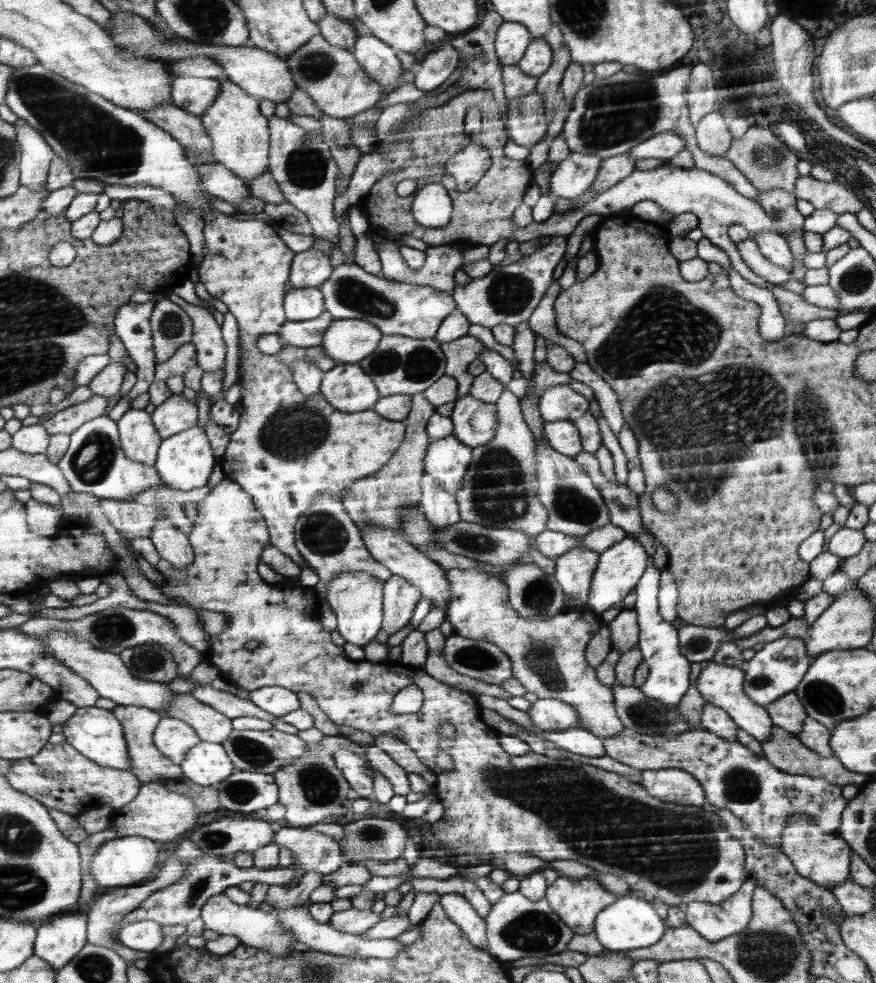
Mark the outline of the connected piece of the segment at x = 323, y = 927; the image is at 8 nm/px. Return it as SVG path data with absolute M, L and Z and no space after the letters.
M310 898L308 903L302 906L289 908L288 910L280 911L279 924L285 930L291 930L297 942L300 942L303 947L319 950L320 952L332 953L347 957L362 957L362 958L394 958L401 950L406 948L396 939L373 939L361 937L359 934L350 934L332 928L328 923L321 923L314 920L309 915Z

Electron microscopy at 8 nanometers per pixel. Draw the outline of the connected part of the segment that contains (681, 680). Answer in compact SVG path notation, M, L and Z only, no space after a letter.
M650 564L649 569L636 587L636 606L640 638L637 647L648 665L648 676L641 684L640 692L652 700L666 706L678 706L686 694L690 683L690 664L680 647L680 635L672 624L661 618L660 604L657 602L661 587L661 572Z

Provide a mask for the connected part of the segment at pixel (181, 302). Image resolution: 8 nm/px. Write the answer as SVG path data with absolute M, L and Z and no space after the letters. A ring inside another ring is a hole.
M169 292L164 295L172 302L178 304L191 318L193 324L192 344L196 347L196 363L203 371L216 371L225 368L226 345L221 333L221 326L216 323L212 313L194 305L180 296Z

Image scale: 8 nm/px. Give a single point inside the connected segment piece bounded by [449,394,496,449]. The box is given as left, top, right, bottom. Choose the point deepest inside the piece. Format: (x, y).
(465, 408)

